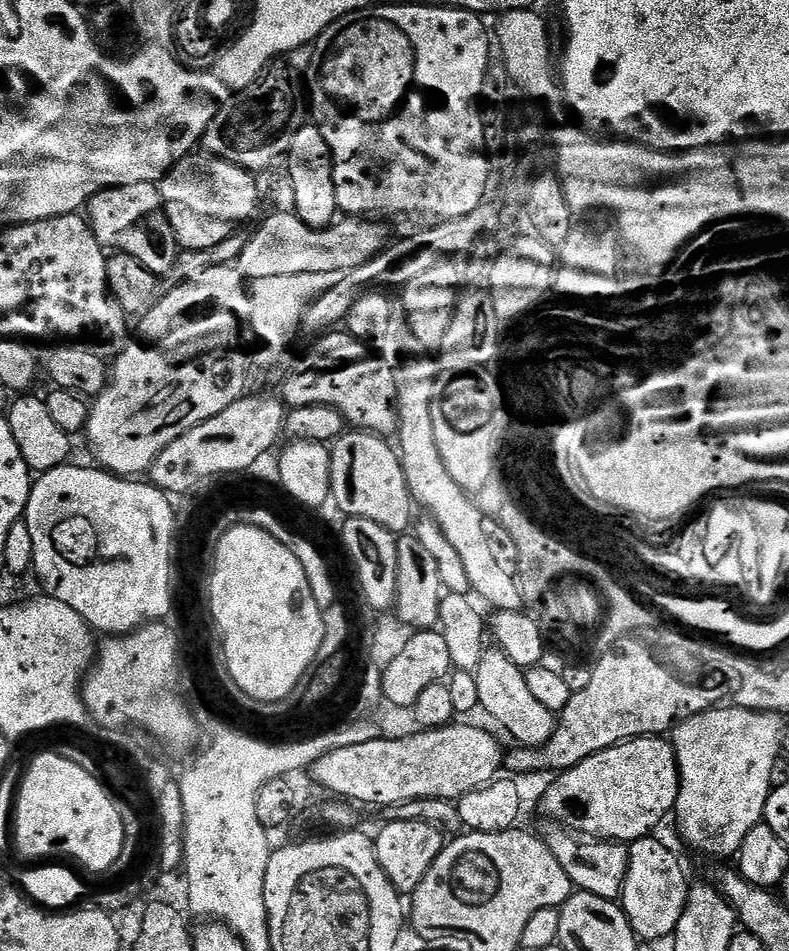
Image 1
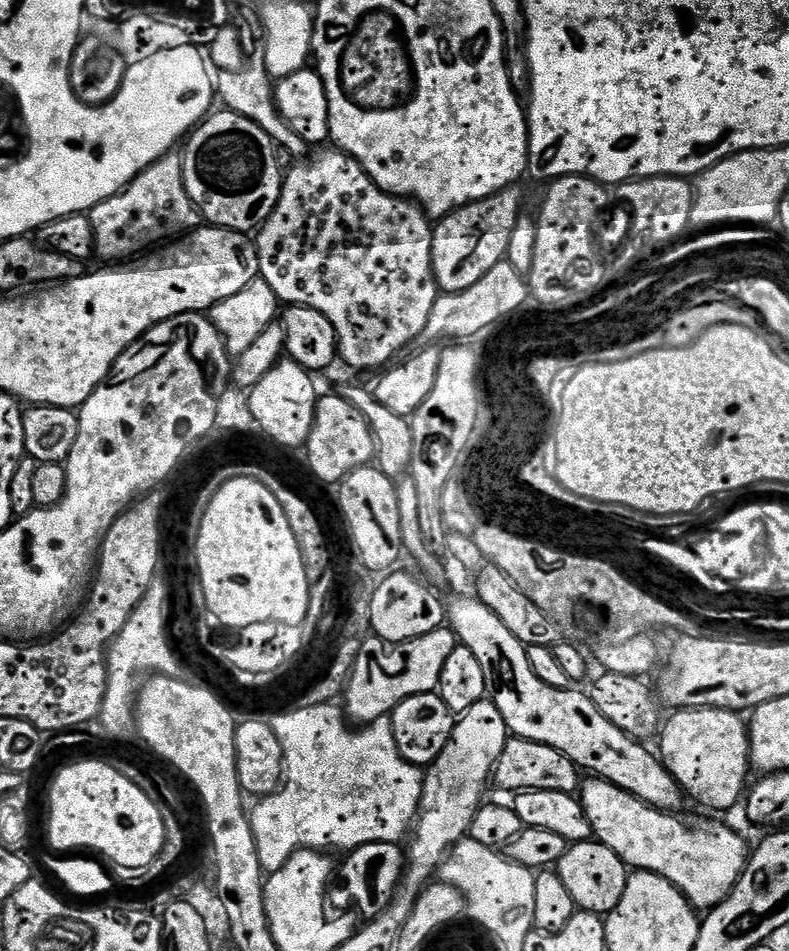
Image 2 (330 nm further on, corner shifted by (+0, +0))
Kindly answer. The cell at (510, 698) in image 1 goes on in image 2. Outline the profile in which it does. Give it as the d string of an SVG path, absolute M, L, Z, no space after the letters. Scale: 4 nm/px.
M599 778L585 779L581 783L578 799L586 810L586 818L590 818L592 835L599 843L610 846L610 850L614 850L614 854L618 854L618 858L622 858L622 862L627 864L629 869L653 872L666 878L666 882L673 884L697 910L718 907L728 897L730 890L734 890L738 878L748 864L750 844L734 829L727 828L724 824L711 824L708 820L700 820L691 828L679 820L679 815L651 808L634 794Z

